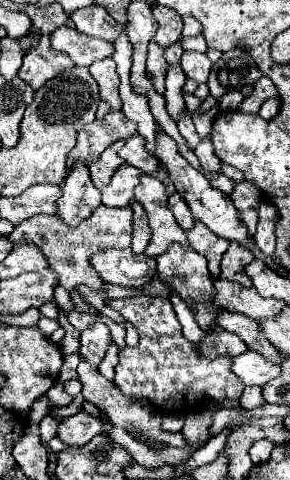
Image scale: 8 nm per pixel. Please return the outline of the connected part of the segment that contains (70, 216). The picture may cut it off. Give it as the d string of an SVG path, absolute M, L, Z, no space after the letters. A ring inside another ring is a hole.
M75 162L69 168L61 190L63 194L57 200L57 214L69 226L79 226L79 222L89 218L93 208L101 204L101 192L93 186L85 162Z

